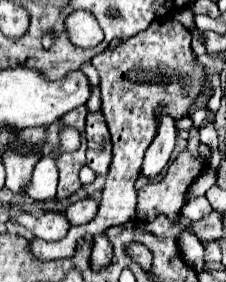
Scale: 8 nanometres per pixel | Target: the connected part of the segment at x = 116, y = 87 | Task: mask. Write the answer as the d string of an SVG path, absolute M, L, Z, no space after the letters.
M174 18L156 20L148 30L132 36L128 42L120 42L114 50L106 50L92 58L94 68L100 74L100 92L102 92L102 114L108 122L114 146L114 158L110 174L106 176L106 186L100 202L98 216L86 226L70 228L68 236L60 242L46 242L32 238L30 250L32 256L46 260L72 258L74 246L84 234L100 234L110 226L126 224L136 218L136 190L134 182L140 176L144 152L156 136L156 112L158 108L168 108L168 116L174 120L184 118L196 98L204 94L206 88L206 70L196 60L190 48L190 32Z

